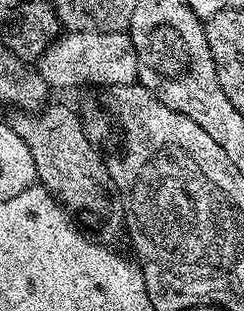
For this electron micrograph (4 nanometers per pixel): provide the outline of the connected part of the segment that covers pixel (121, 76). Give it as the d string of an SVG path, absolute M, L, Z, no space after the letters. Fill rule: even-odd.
M66 31L37 60L36 70L54 89L76 87L84 83L106 83L107 88L112 88L137 80L138 58L126 31Z

